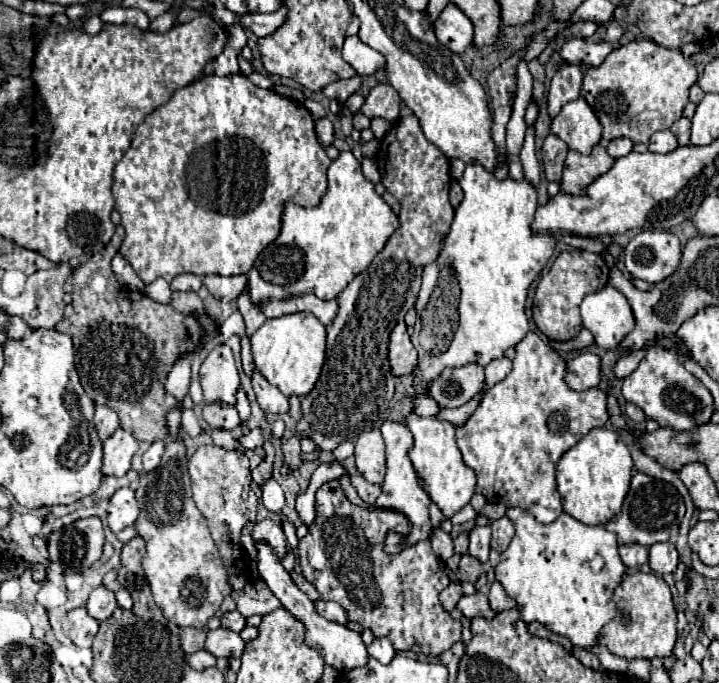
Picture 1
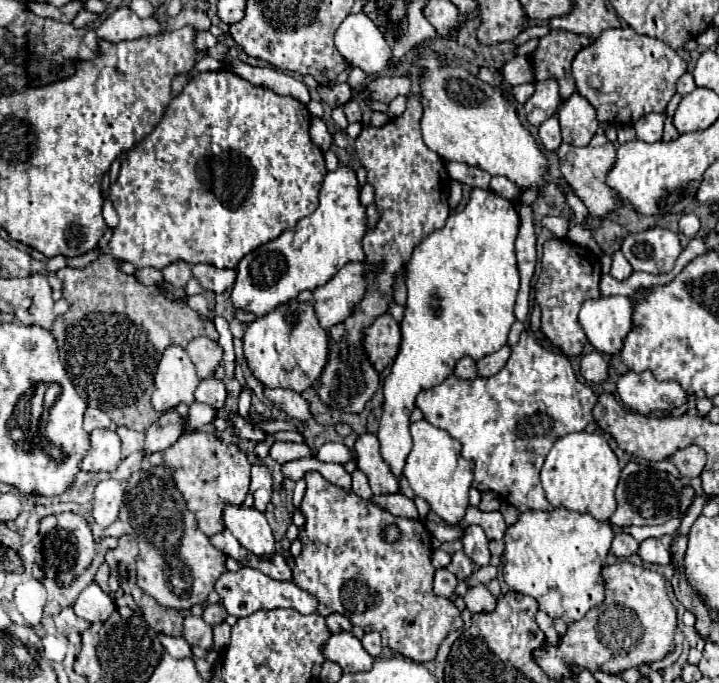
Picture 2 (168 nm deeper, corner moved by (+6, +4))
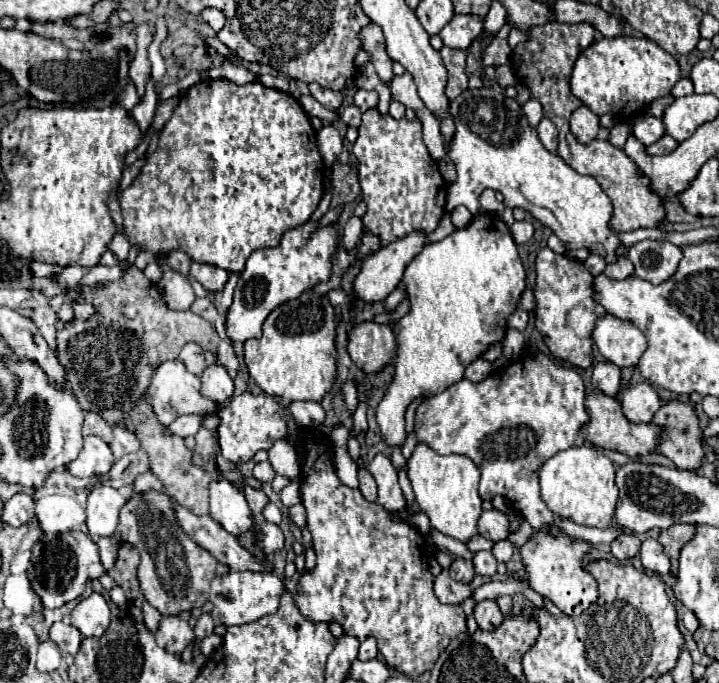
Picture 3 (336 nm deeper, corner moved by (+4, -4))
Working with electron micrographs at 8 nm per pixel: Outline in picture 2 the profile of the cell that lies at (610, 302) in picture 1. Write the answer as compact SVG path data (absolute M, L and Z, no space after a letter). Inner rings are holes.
M600 296L598 300L584 302L580 310L580 326L588 342L602 354L618 354L622 350L622 340L632 330L632 302L626 296Z

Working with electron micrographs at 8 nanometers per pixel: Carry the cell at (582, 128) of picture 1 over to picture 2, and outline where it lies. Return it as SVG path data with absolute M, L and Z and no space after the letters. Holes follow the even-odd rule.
M574 92L570 100L566 100L560 106L558 118L560 118L564 142L574 146L586 146L600 126L596 118L596 110L578 92Z

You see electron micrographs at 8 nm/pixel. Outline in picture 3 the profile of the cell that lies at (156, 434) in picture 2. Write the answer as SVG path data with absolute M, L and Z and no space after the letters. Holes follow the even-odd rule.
M194 414L192 416L180 416L170 426L166 426L166 434L168 436L176 434L176 436L182 436L182 438L194 436L200 428L200 420L202 420L202 416L194 416Z

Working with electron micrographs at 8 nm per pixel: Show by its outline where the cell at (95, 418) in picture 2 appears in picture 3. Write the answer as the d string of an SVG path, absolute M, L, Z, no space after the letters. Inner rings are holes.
M86 412L82 434L84 434L84 436L94 434L94 436L102 438L104 442L112 442L112 438L114 438L114 436L112 436L112 426L106 424L104 418L102 418L100 414L96 414L96 412Z

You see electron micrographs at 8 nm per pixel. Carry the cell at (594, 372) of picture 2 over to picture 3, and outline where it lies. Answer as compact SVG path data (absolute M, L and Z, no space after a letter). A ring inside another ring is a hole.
M610 362L594 364L592 386L608 396L616 396L620 390L620 368Z

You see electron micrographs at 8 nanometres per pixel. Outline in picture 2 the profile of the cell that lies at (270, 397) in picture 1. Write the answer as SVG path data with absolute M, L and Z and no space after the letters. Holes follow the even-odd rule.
M264 388L264 394L268 400L272 400L272 404L280 410L284 410L286 414L290 414L292 418L306 422L310 418L310 410L308 410L308 402L294 390L284 390L284 388Z

